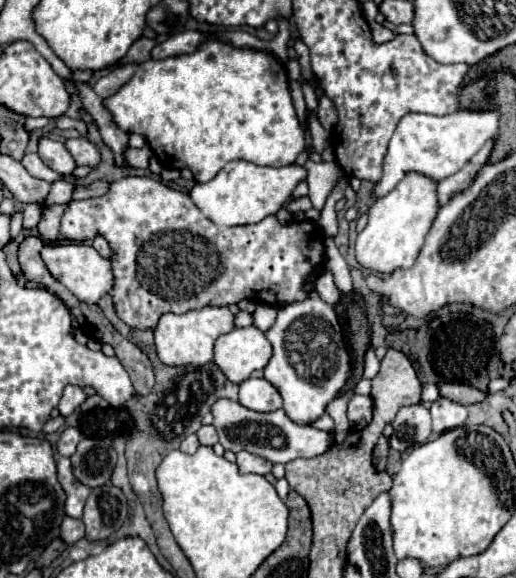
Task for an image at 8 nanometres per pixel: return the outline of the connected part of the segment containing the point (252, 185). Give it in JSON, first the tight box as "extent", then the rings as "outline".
{"extent":[189,160,307,226],"outline":[[[233,160],[225,164],[223,170],[209,182],[195,182],[195,186],[189,190],[189,196],[197,206],[197,210],[213,224],[225,224],[225,226],[255,224],[269,214],[277,214],[277,210],[291,198],[291,192],[297,186],[297,182],[305,178],[307,170],[295,164],[271,168],[271,166],[257,166],[245,160]]]}

